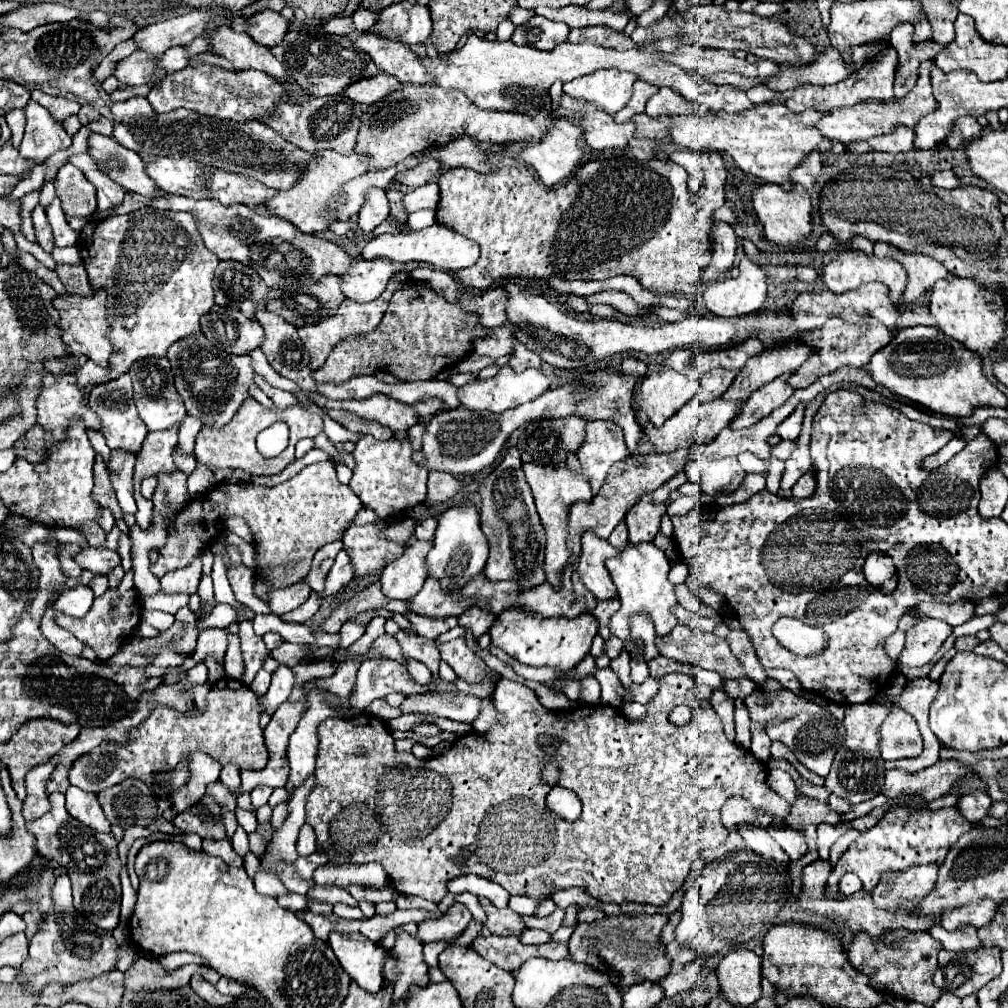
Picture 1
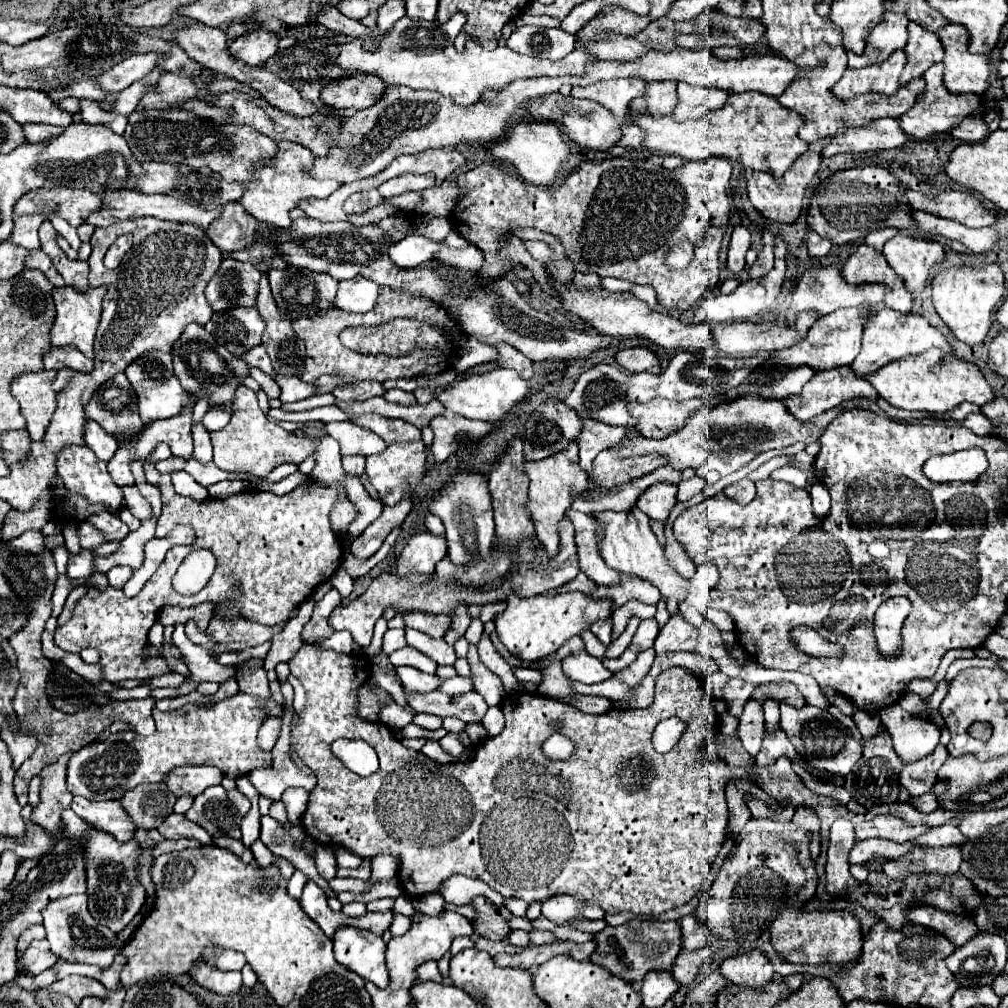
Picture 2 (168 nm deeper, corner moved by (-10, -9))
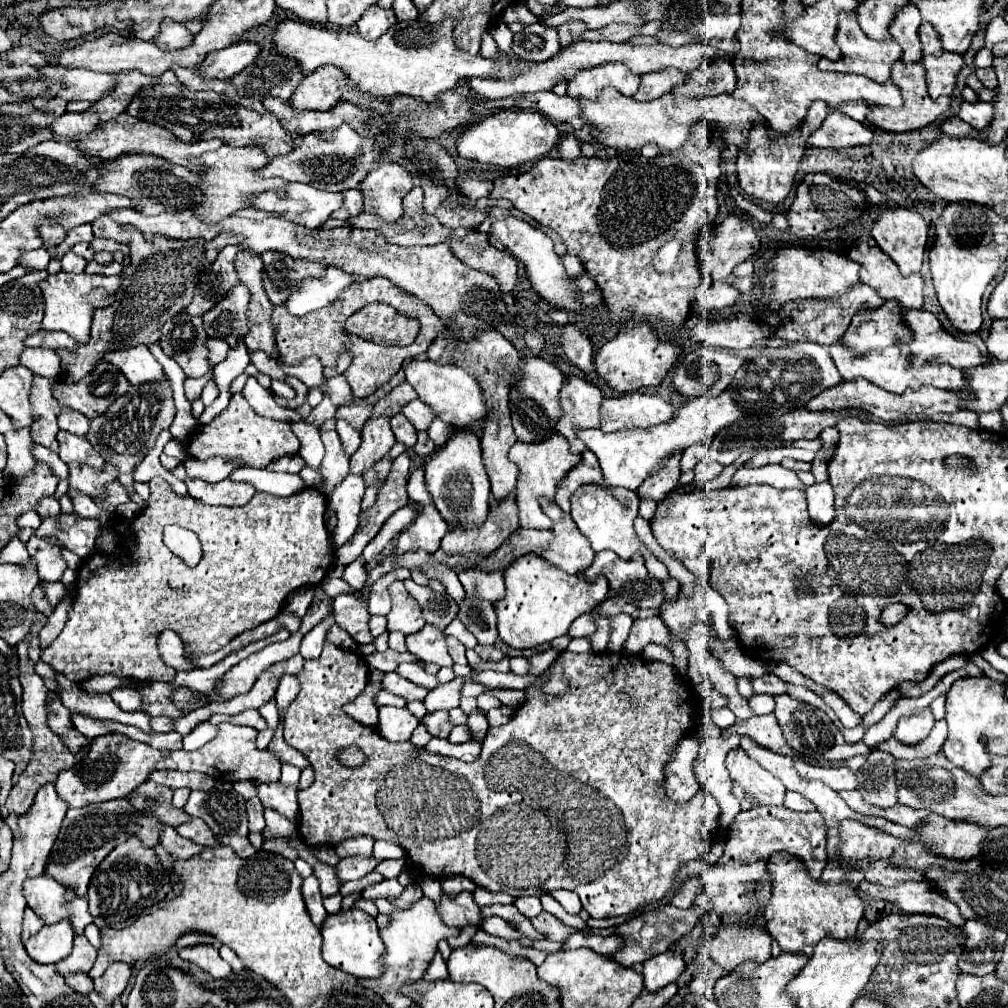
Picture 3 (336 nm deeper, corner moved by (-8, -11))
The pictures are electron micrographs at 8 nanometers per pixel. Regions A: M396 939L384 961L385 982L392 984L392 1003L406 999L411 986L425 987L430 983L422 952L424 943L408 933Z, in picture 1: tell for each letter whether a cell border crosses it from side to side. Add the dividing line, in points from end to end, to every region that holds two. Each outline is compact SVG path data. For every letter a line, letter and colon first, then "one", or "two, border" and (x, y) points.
A: one

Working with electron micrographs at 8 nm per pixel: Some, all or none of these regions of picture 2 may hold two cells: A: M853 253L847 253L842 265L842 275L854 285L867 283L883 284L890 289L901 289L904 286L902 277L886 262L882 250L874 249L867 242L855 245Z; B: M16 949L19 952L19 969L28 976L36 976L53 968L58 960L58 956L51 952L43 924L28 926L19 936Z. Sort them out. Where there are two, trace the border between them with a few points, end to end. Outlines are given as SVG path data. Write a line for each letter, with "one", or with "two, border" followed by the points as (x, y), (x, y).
A: one
B: two, border (45, 938), (33, 940), (19, 953)

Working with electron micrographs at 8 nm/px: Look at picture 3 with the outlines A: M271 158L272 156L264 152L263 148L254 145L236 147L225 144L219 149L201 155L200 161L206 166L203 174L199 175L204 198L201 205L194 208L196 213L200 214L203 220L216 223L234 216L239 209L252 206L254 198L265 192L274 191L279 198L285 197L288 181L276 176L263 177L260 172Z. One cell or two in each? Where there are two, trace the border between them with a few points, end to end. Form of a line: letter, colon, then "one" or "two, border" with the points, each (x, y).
A: one

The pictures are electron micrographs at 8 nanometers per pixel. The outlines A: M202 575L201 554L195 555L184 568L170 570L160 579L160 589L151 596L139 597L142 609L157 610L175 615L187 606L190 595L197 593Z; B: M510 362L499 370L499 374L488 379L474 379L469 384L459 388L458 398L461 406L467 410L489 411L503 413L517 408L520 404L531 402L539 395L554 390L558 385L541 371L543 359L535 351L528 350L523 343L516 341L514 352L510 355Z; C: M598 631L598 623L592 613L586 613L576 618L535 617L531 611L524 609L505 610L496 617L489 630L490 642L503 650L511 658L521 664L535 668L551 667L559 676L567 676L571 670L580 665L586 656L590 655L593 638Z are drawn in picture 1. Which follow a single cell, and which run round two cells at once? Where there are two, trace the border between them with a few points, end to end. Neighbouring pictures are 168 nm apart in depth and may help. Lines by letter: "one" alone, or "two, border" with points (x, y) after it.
A: two, border (160, 589), (162, 588), (170, 592), (181, 591), (189, 595)
B: two, border (508, 365), (516, 371), (522, 371), (530, 367), (540, 369)
C: one

